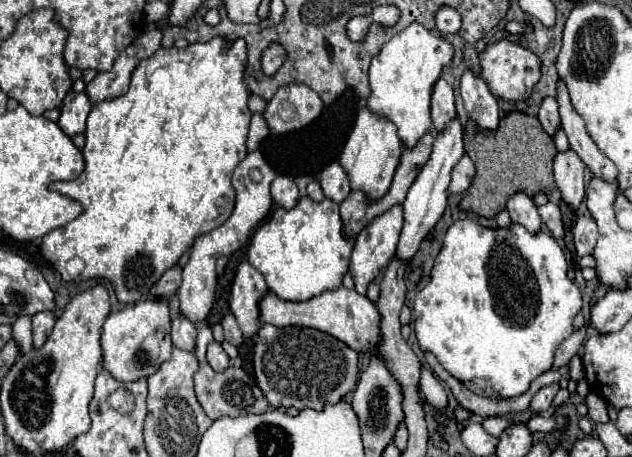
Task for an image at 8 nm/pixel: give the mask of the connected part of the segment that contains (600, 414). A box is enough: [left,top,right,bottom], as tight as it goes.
[586,391,608,421]

